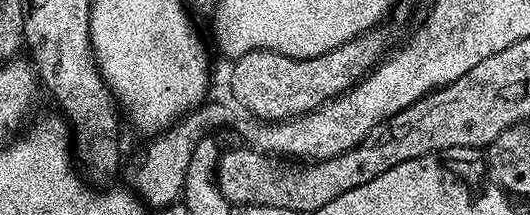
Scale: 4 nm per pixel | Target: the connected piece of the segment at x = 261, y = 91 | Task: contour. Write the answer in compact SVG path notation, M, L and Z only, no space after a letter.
M383 29L370 30L359 38L350 40L338 48L313 58L291 58L273 50L255 50L246 52L246 56L233 61L233 95L252 114L262 122L287 122L289 118L300 118L303 114L317 110L322 104L344 94L356 85L366 74L371 74L374 67L385 57L388 42L384 39Z

